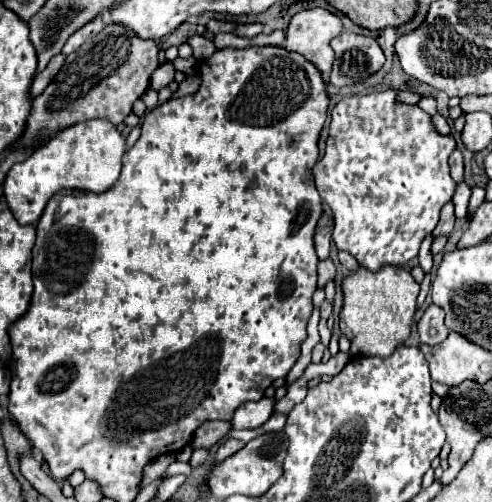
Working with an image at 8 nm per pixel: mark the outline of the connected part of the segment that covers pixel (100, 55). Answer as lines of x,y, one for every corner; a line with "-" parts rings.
108,23
102,33
70,53
54,81
42,95
32,99
28,125
18,145
34,145
36,133
50,135
58,129
96,117
108,119
112,125
124,123
134,101
148,89
150,75
158,65
158,45
152,39
142,39
120,23

